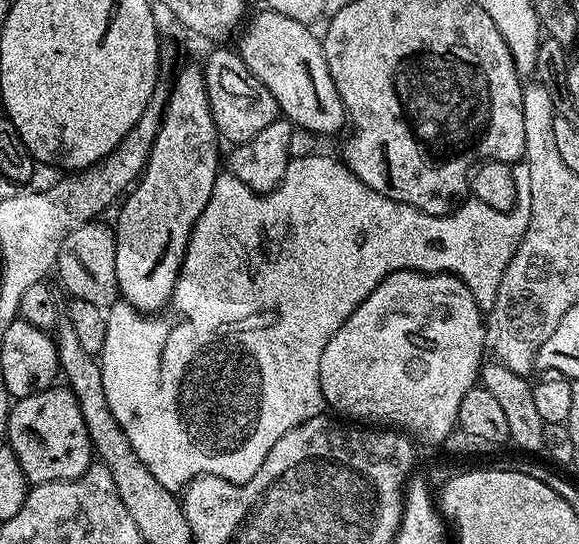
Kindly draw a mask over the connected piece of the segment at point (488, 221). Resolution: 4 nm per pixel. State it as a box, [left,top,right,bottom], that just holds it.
[97,155,531,492]

